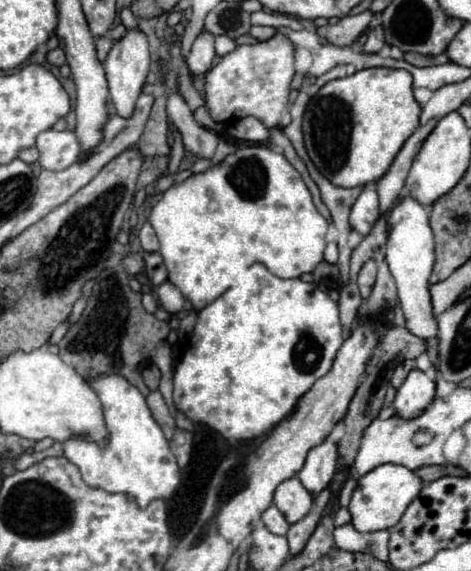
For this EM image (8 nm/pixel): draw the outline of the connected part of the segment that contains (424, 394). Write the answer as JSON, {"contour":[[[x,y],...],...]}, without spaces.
{"contour":[[[411,370],[403,386],[397,390],[393,400],[393,410],[397,416],[411,420],[419,416],[435,398],[435,384],[433,380],[419,370]]]}

